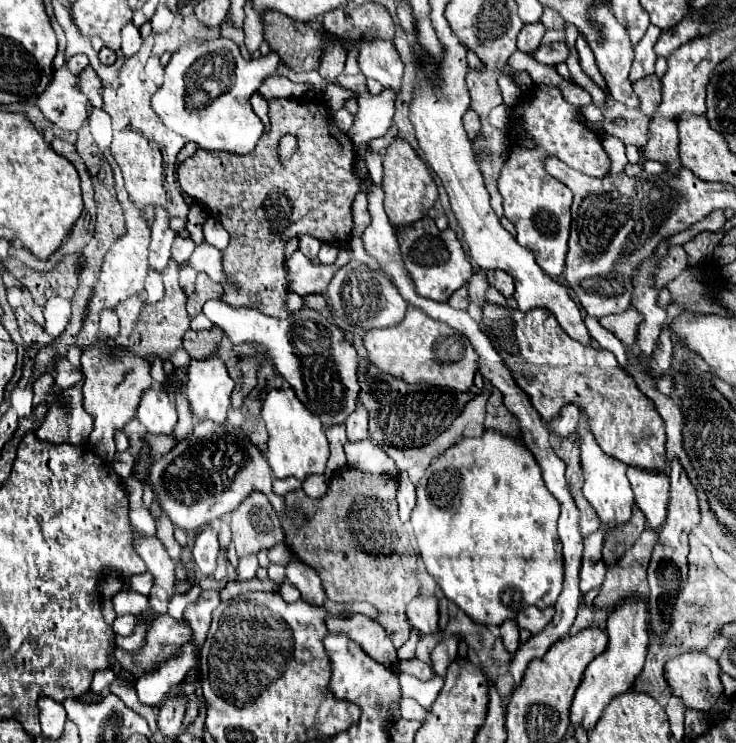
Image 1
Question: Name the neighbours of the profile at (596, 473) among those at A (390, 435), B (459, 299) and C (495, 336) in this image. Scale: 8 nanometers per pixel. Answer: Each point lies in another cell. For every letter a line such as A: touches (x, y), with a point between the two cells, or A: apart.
A: apart
B: apart
C: touches (599, 444)

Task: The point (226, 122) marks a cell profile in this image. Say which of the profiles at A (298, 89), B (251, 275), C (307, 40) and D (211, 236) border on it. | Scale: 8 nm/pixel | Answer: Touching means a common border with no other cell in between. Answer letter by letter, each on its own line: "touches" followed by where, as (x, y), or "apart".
A: touches (264, 80)
B: touches (233, 152)
C: touches (277, 54)
D: apart

